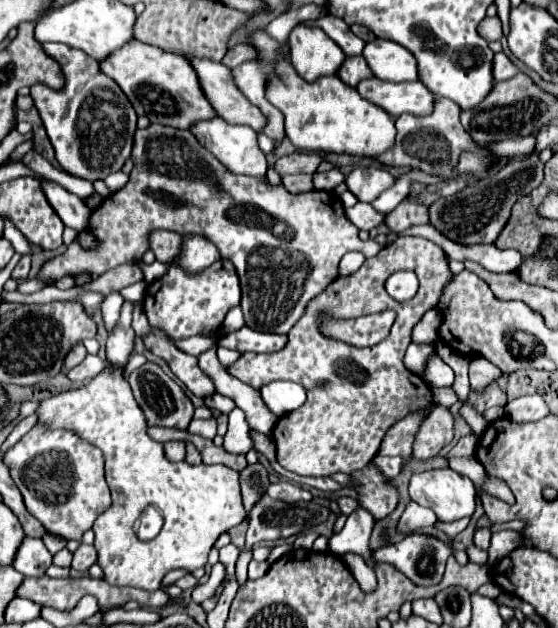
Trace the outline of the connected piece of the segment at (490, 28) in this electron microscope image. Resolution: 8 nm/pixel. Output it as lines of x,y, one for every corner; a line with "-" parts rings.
485,18
485,20
479,24
479,34
481,34
487,42
499,40
501,36
497,36
497,18

